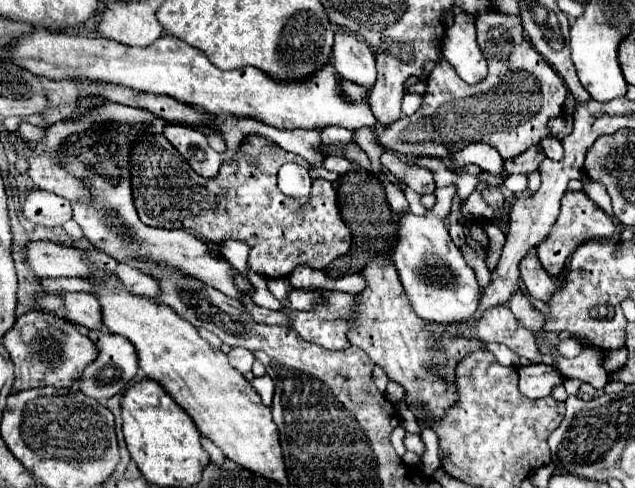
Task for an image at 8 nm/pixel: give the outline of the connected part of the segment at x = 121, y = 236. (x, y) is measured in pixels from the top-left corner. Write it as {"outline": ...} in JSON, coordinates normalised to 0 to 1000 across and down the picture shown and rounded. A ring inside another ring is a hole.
{"outline":[[[169,209],[169,217],[156,217],[143,225],[134,242],[121,242],[118,250],[90,250],[71,262],[71,283],[55,295],[55,311],[61,320],[74,320],[93,340],[99,340],[112,361],[128,369],[140,398],[140,414],[115,414],[115,451],[128,463],[134,488],[159,516],[175,529],[203,541],[206,549],[272,549],[288,561],[348,594],[364,611],[376,611],[376,594],[367,582],[364,545],[345,520],[329,512],[329,504],[298,480],[294,471],[254,471],[225,459],[216,443],[206,402],[206,369],[203,369],[203,311],[206,291],[219,283],[219,275],[257,270],[263,246],[244,242],[244,234],[231,234],[228,225],[213,225],[194,213]],[[175,451],[191,451],[197,471],[181,471]]]}

